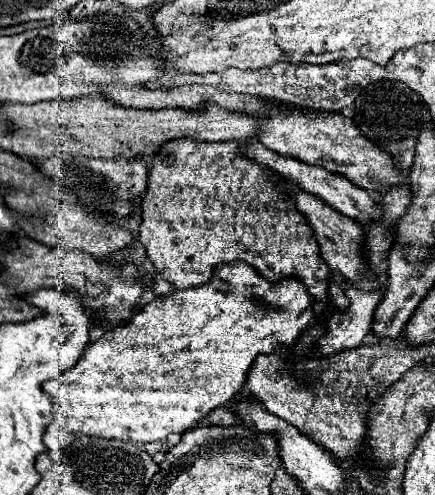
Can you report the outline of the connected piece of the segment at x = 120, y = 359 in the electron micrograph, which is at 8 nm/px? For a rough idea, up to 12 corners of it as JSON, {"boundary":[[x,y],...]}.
{"boundary":[[246,262],[154,298],[46,381],[72,432],[156,442],[316,324]]}

